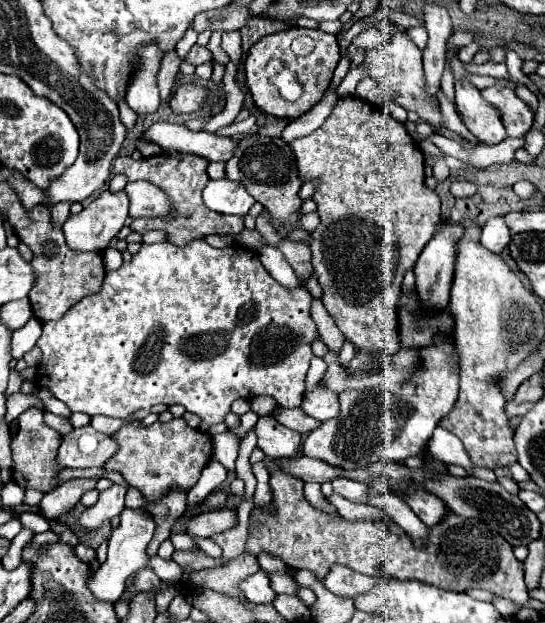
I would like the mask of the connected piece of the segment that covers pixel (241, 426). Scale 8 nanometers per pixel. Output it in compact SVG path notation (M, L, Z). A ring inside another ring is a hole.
M247 412L247 414L243 414L241 418L239 418L239 424L235 426L235 428L229 428L229 432L231 434L235 434L237 436L237 440L241 442L243 438L245 438L245 434L251 430L251 428L255 428L255 424L257 424L257 420L259 420L259 416L255 414L255 412Z

